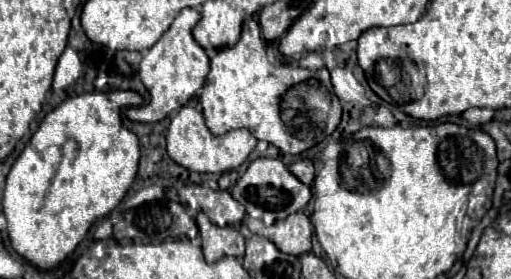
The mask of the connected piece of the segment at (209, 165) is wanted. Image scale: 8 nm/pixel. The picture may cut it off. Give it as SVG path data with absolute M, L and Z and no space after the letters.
M182 107L170 121L170 127L166 131L166 151L170 159L174 159L180 167L196 171L196 173L226 173L230 169L240 167L248 155L256 147L256 139L246 129L234 129L224 133L222 137L212 135L206 125L202 113L198 113L192 107Z

